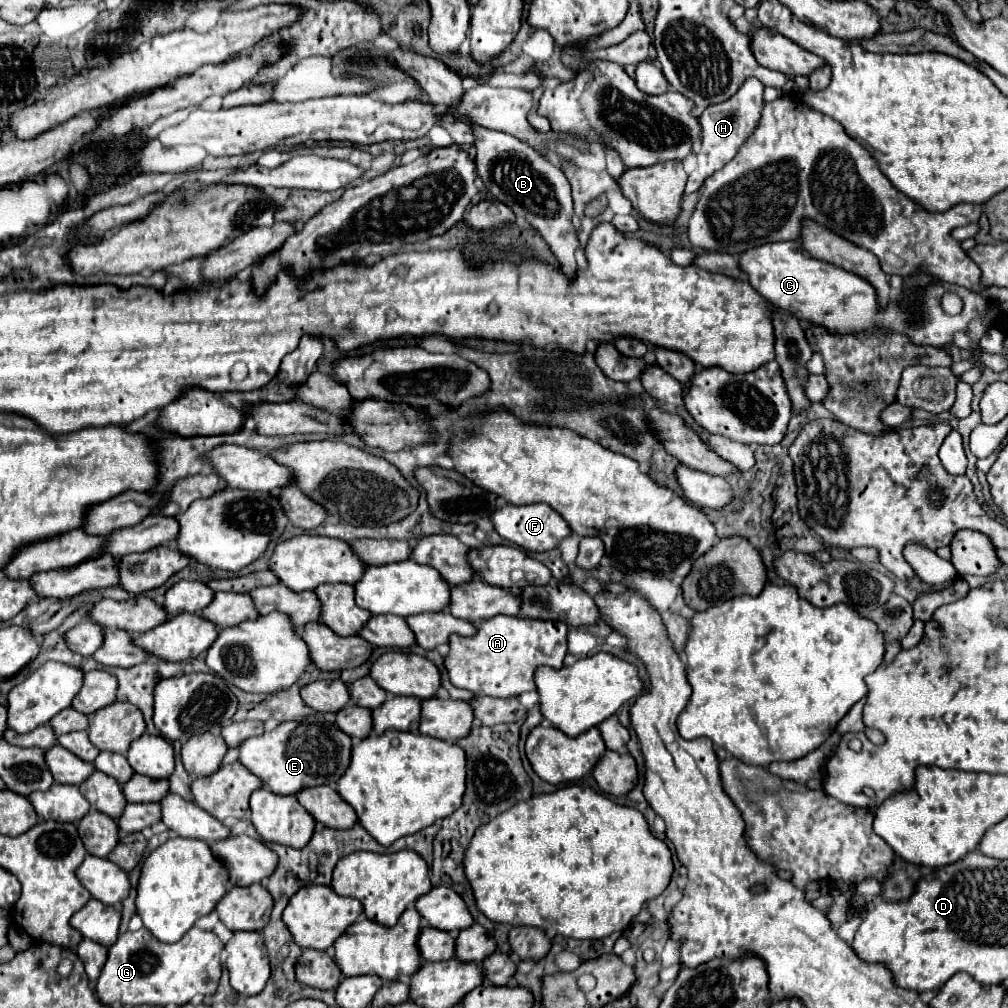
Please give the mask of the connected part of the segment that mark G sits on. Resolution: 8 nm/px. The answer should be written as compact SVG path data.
M192 927L178 943L166 945L152 939L148 929L124 933L108 949L108 961L96 985L96 995L104 1005L186 1005L196 995L212 995L220 981L224 943L212 933Z

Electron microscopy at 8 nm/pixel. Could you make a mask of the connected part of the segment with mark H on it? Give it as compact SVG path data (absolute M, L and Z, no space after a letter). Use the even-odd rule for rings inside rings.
M746 79L746 83L738 89L736 95L704 109L704 113L700 115L702 143L700 143L700 151L696 153L698 167L688 175L688 183L686 183L686 191L684 191L686 195L698 191L702 187L704 179L708 179L712 173L722 169L738 153L738 149L744 145L744 141L758 127L762 109L764 109L764 85L758 79Z

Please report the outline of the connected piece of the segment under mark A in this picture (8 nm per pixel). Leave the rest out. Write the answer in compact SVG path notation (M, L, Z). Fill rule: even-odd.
M496 615L492 619L484 619L476 627L476 635L472 637L450 635L450 651L444 657L444 667L454 687L472 691L474 695L516 697L520 693L536 689L536 685L532 683L536 667L562 667L564 655L568 653L566 633L568 627L560 621L536 621Z

